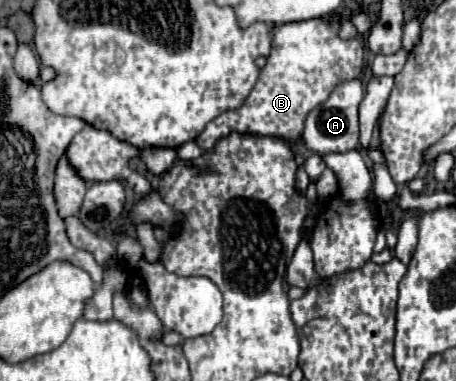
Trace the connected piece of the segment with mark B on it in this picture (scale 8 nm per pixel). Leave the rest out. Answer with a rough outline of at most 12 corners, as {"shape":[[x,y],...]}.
{"shape":[[340,21],[274,29],[254,91],[198,147],[270,135],[298,143],[306,115],[358,79],[360,39]]}

